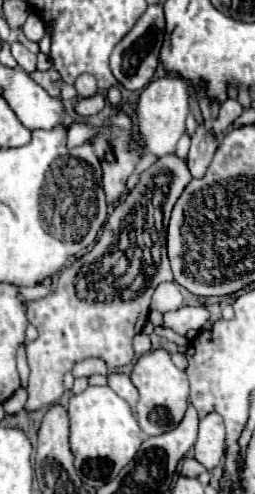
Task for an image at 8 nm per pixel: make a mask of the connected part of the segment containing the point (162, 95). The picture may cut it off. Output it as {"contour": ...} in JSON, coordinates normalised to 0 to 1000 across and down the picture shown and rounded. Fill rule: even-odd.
{"contour":[[[694,150],[608,158],[553,186],[537,211],[537,259],[545,259],[545,275],[561,279],[561,291],[592,312],[647,316],[686,308],[694,283],[725,267],[725,243],[741,235],[741,194],[749,194],[741,166]]]}

